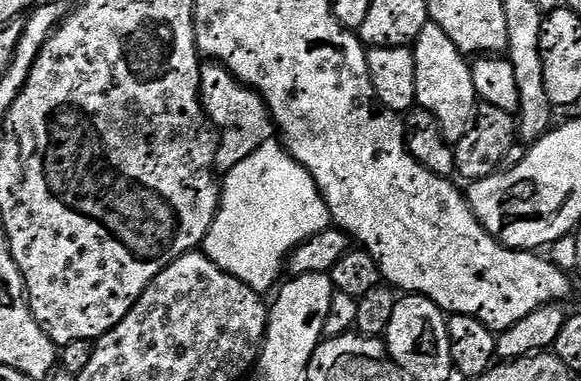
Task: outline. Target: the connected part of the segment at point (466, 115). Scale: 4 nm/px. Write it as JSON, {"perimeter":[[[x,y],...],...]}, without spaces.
{"perimeter":[[[430,23],[413,42],[413,48],[417,63],[418,108],[427,109],[433,114],[439,120],[439,126],[443,129],[447,140],[457,143],[467,134],[468,127],[475,120],[477,98],[468,58],[459,52],[453,39],[449,39],[449,35],[441,31],[441,27]]]}

